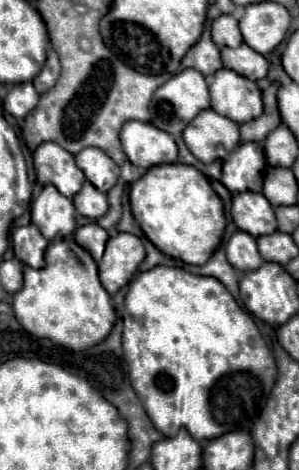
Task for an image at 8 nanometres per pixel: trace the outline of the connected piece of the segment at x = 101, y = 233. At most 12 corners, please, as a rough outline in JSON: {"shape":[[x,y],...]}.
{"shape":[[96,222],[78,228],[74,238],[98,262],[108,232]]}

